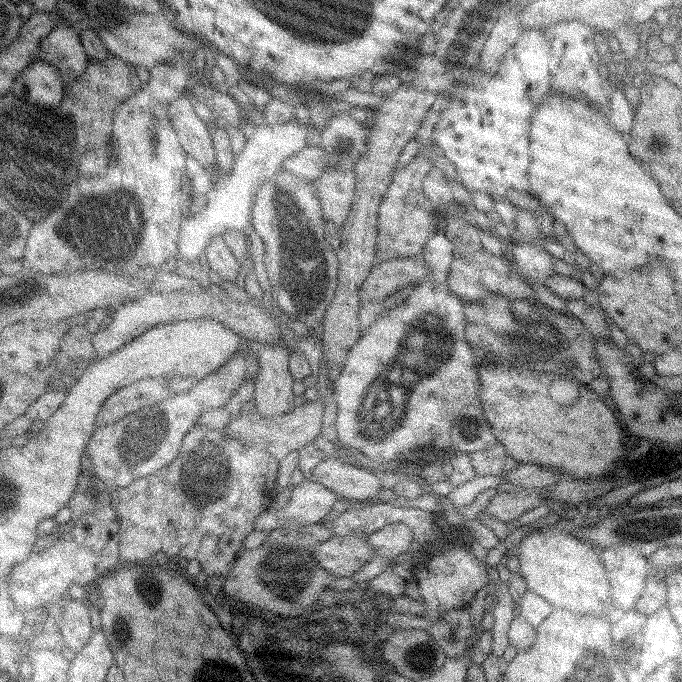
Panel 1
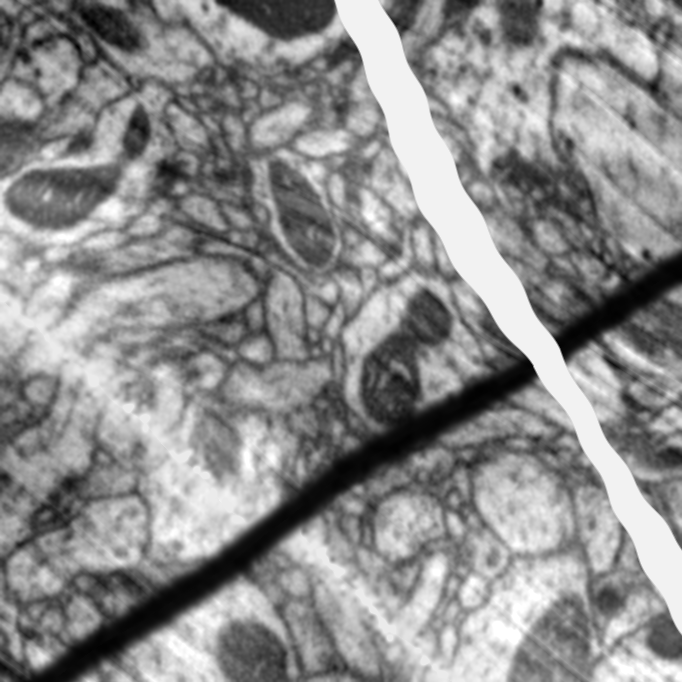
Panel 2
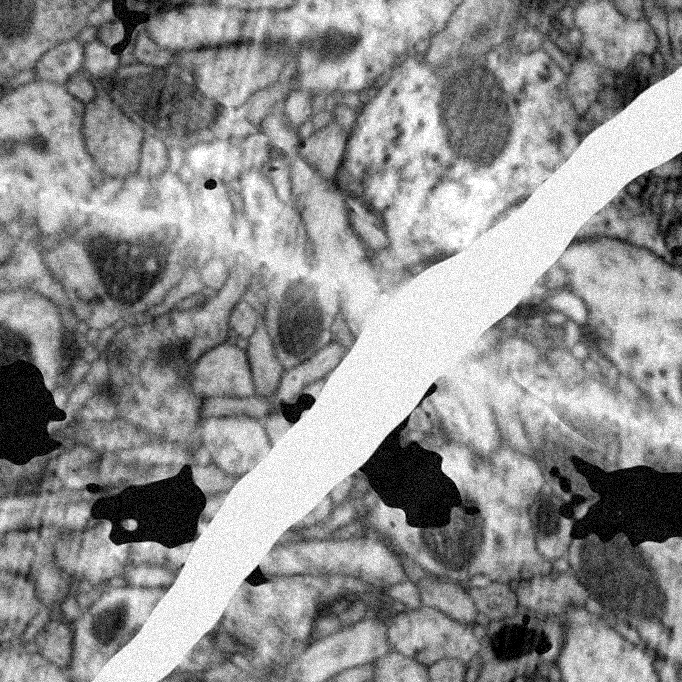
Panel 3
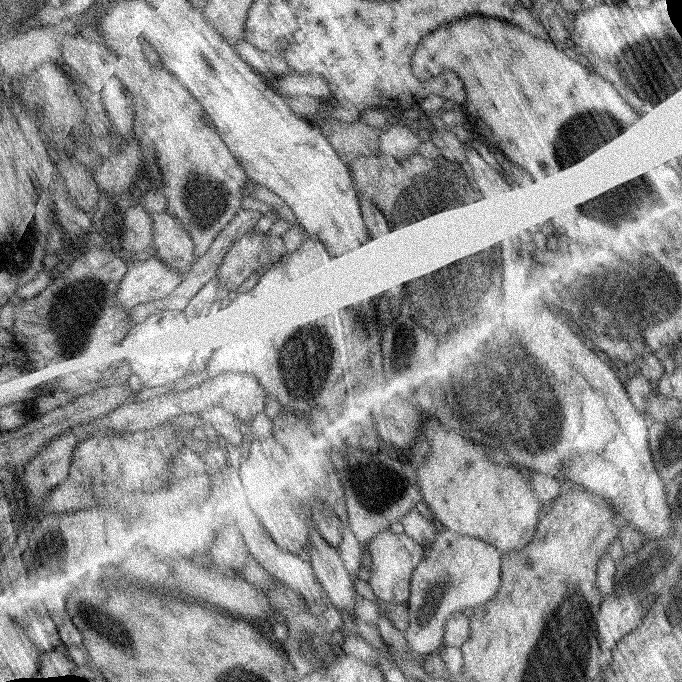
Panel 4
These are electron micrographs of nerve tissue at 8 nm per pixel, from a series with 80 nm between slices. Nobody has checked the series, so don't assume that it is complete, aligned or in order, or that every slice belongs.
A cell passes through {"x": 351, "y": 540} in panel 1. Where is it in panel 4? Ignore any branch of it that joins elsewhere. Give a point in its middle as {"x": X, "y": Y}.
{"x": 287, "y": 524}

